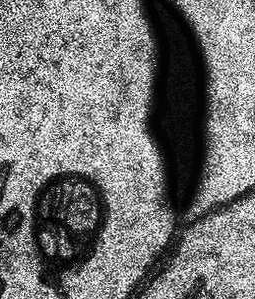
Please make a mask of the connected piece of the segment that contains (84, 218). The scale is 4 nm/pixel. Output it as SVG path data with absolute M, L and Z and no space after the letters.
M54 173L54 177L46 177L42 185L38 185L38 193L34 193L36 203L30 209L30 237L32 247L28 252L38 256L40 275L46 281L62 277L62 273L82 270L82 265L94 257L94 249L98 249L98 241L102 241L102 229L106 229L106 193L102 193L102 185L90 177L90 173Z

